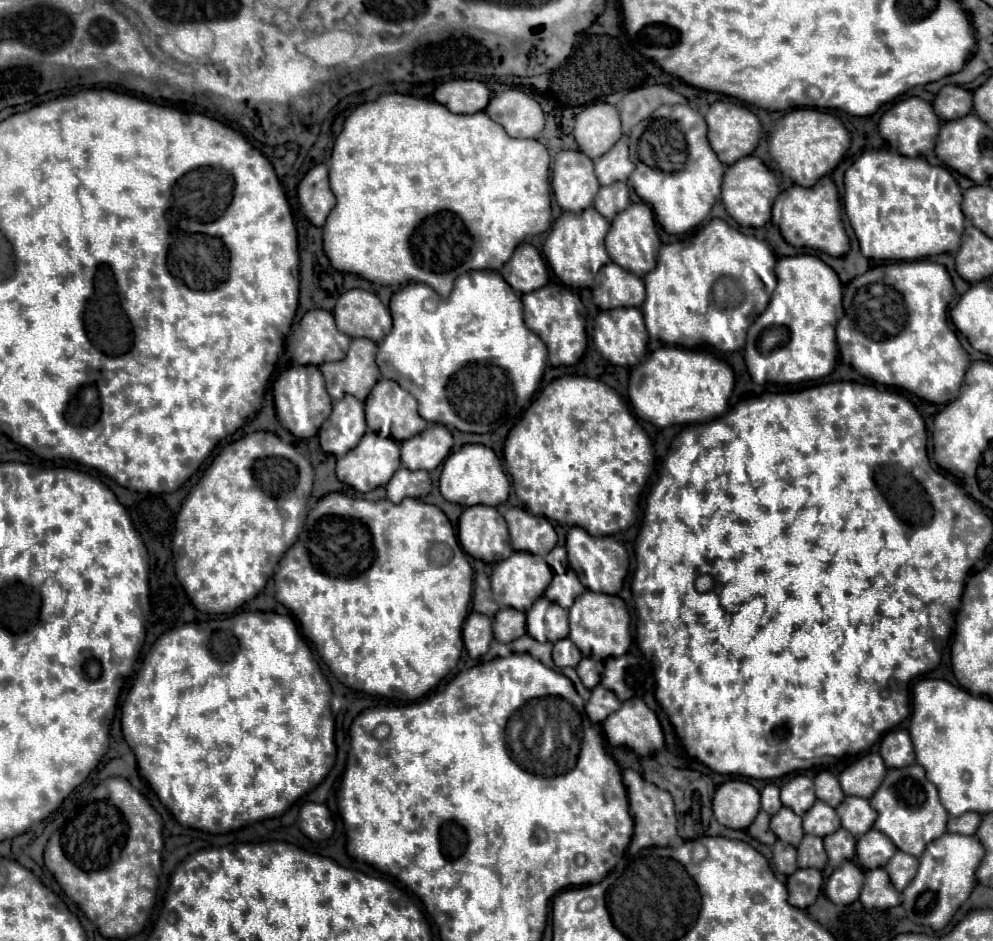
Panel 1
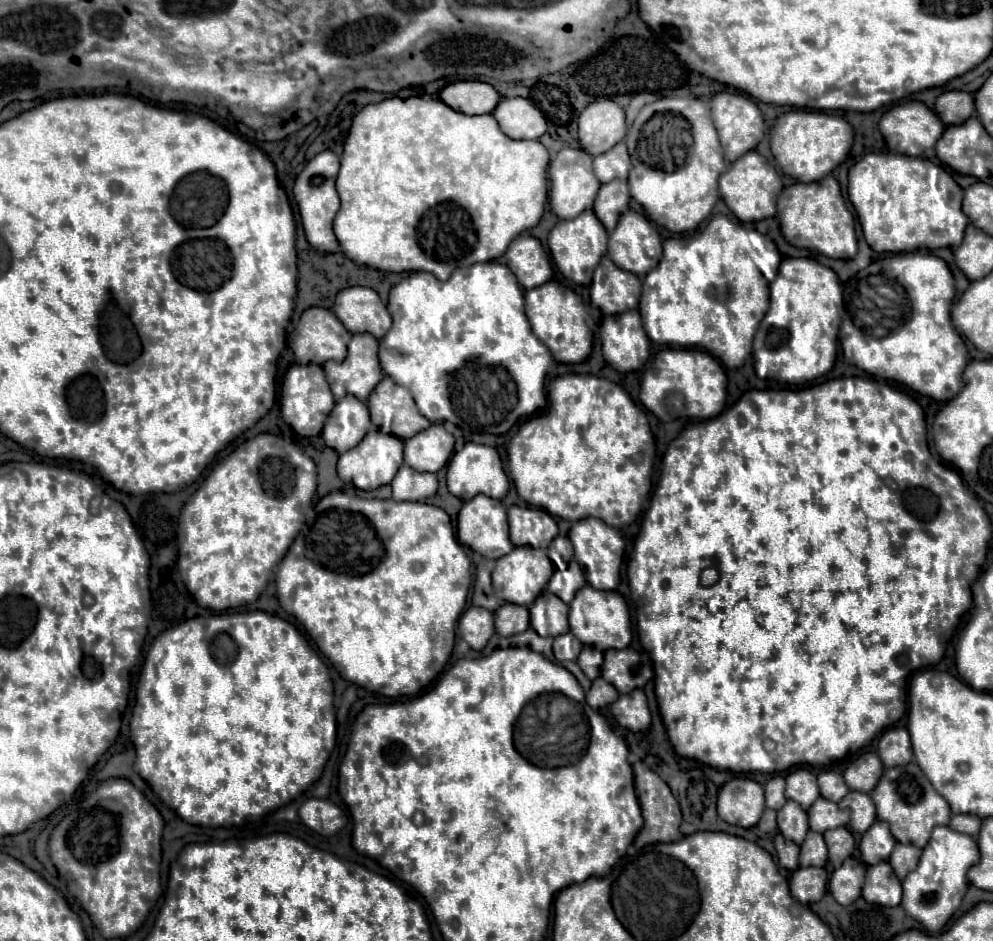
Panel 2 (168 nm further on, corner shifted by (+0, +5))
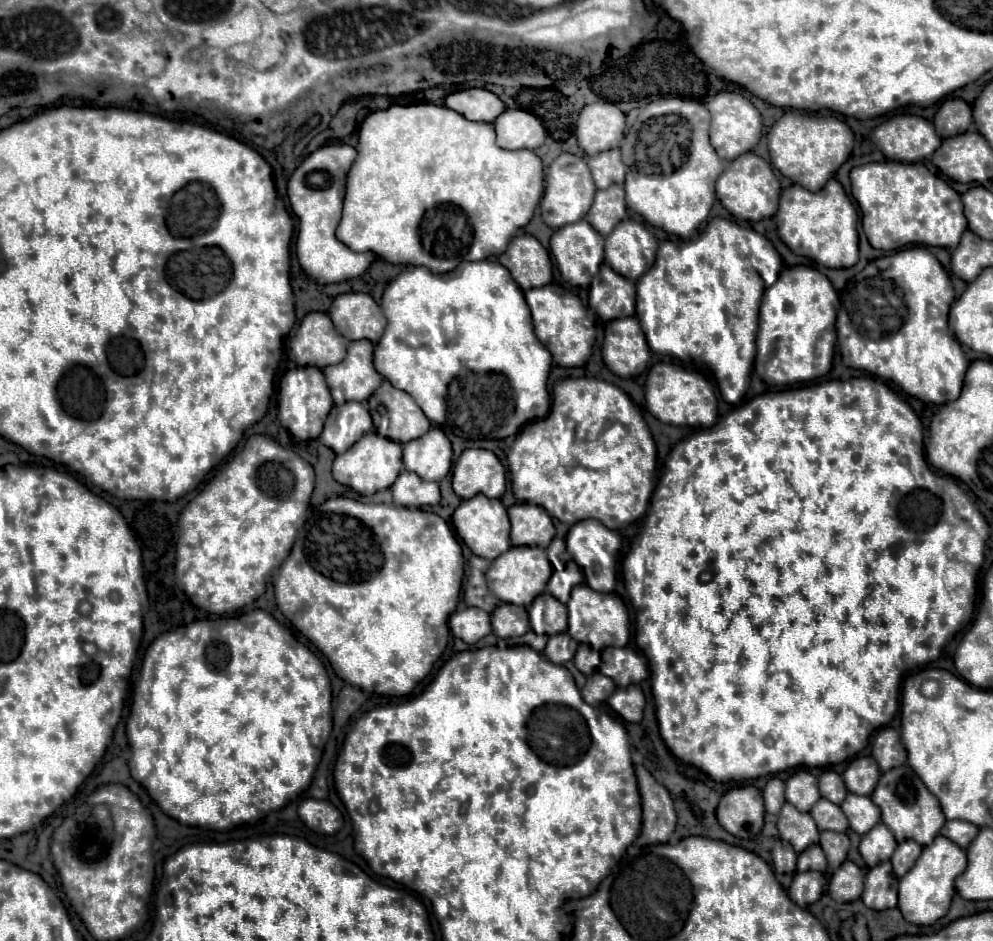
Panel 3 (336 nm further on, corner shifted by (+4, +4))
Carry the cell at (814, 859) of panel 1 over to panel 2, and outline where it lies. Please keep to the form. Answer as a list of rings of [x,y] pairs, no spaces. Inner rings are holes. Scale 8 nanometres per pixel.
[[[808,831],[808,837],[800,845],[800,867],[824,867],[826,865],[826,843],[824,837],[816,831]]]

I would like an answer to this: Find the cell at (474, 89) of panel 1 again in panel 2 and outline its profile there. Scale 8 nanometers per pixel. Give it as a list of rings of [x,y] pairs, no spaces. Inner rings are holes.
[[[456,81],[442,89],[440,99],[452,109],[466,115],[492,113],[500,101],[500,95],[490,83],[482,81]]]

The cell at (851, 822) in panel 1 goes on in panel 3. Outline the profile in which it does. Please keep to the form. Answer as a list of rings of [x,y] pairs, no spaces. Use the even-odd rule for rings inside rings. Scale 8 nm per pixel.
[[[848,792],[840,808],[850,822],[850,828],[858,834],[866,834],[872,826],[876,826],[876,822],[880,822],[880,808],[868,796]]]

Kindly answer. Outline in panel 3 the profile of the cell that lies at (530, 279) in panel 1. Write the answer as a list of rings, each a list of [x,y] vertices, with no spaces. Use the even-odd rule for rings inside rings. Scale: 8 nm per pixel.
[[[516,236],[498,260],[510,270],[522,290],[552,282],[550,254],[534,236]]]

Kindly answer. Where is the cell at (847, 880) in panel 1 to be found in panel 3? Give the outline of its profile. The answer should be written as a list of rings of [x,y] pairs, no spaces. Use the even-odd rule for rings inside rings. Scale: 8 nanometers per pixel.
[[[846,860],[830,878],[828,892],[836,902],[858,900],[864,888],[864,872],[850,860]]]

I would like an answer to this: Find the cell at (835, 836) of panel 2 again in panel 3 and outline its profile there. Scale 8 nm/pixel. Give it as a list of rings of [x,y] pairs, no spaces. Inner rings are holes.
[[[820,832],[820,846],[828,858],[828,866],[832,870],[838,870],[840,864],[846,860],[850,840],[846,834],[838,832]]]

